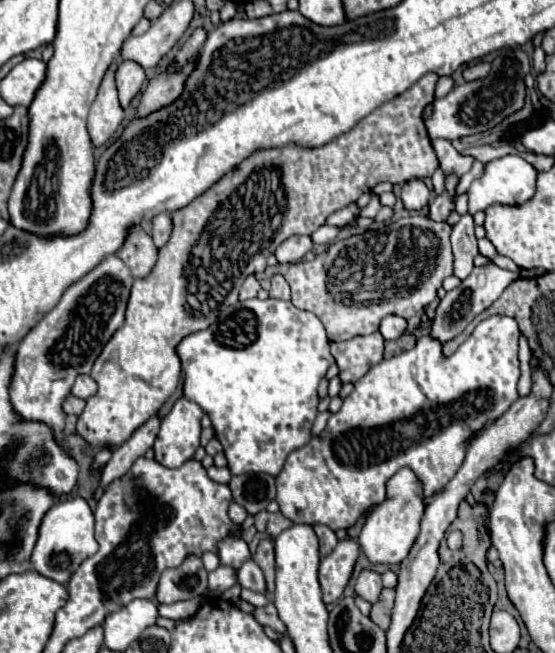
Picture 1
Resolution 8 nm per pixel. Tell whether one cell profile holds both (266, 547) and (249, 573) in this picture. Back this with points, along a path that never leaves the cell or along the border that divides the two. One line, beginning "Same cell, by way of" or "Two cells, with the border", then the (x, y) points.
Two cells, with the border (253, 559), (254, 562), (258, 564), (258, 566), (262, 569), (262, 572), (264, 573), (268, 595)

